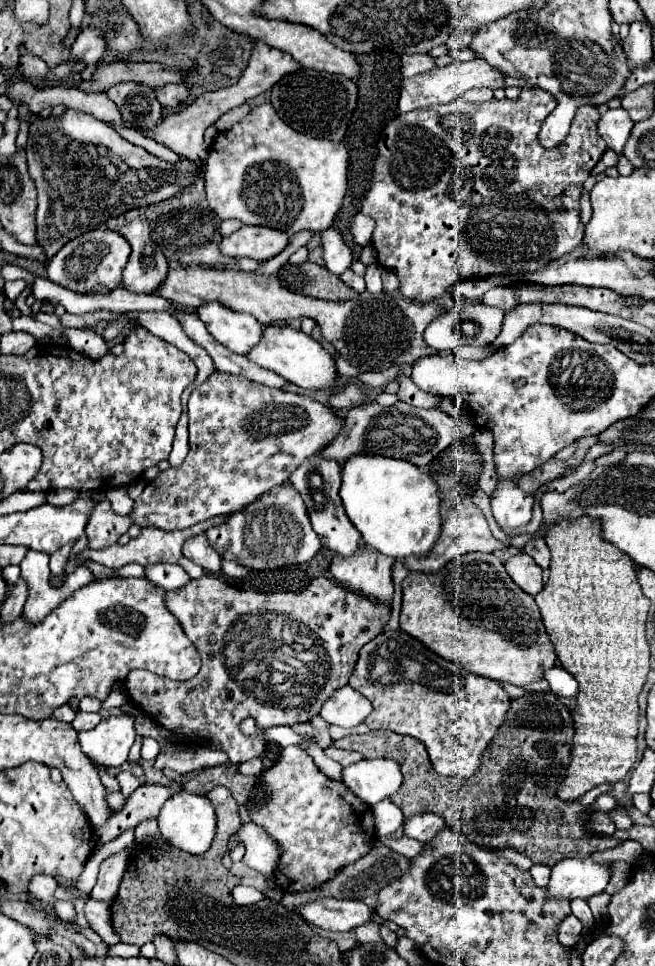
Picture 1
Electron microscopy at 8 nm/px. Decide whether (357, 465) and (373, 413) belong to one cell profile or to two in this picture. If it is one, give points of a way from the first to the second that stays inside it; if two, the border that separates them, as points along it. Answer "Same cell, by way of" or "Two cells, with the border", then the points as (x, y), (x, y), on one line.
Two cells, with the border (341, 467), (352, 456), (374, 455), (407, 460), (410, 464), (414, 464), (414, 466), (424, 470)

